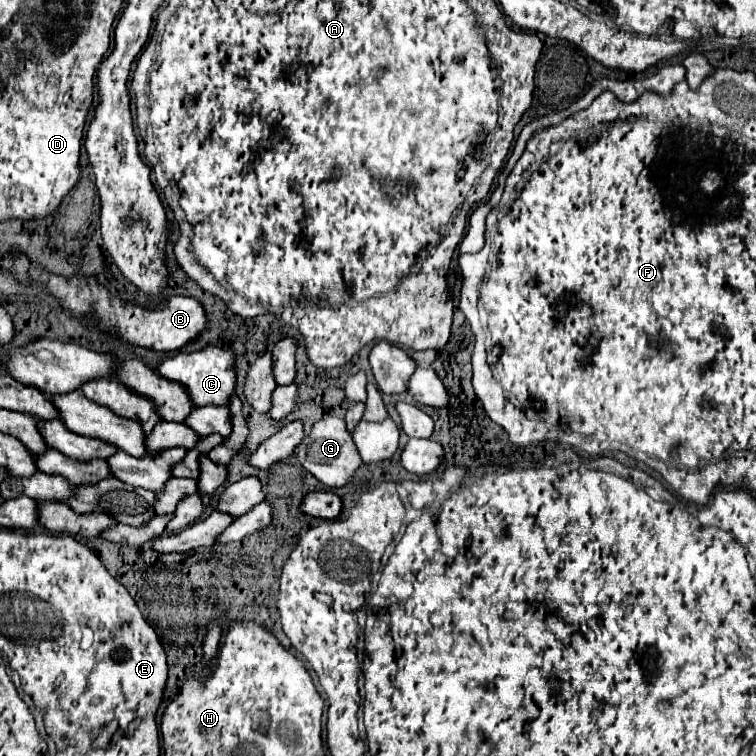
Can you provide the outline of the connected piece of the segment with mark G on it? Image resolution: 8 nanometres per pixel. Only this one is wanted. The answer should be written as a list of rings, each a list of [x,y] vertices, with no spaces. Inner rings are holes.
[[[327,417],[315,423],[313,431],[303,439],[303,443],[297,447],[295,455],[299,457],[299,463],[305,467],[305,471],[313,473],[321,483],[329,487],[343,487],[347,485],[355,471],[363,465],[361,455],[355,447],[355,441],[351,433],[345,427],[345,421],[339,417]]]

